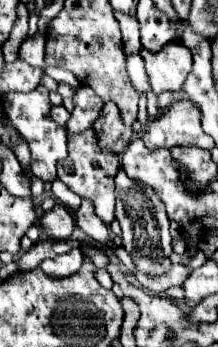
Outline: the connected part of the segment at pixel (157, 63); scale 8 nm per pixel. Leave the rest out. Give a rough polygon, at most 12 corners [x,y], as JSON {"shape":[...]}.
{"shape":[[171,41],[141,49],[157,95],[183,87],[191,51]]}

